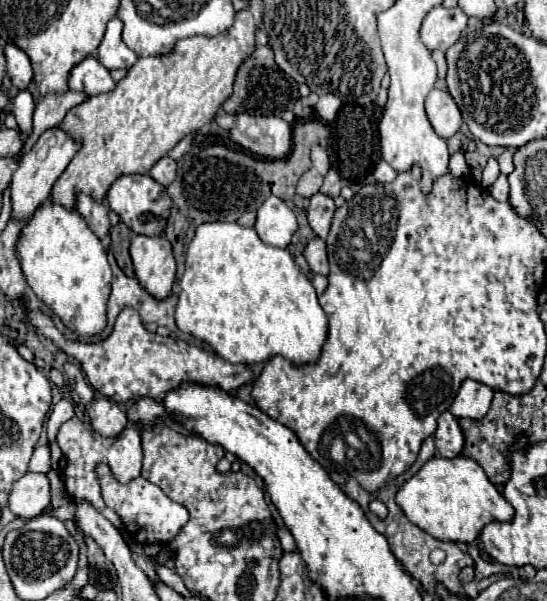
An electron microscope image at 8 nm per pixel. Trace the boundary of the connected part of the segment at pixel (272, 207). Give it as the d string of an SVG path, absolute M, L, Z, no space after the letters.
M270 196L256 212L254 230L258 232L260 240L270 246L286 248L296 228L298 228L298 222L292 208L286 206L286 202L282 202L276 196Z

